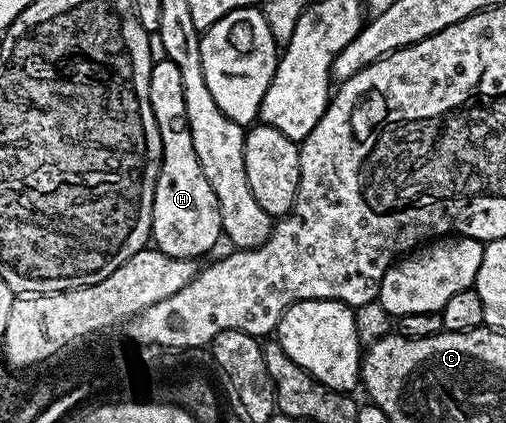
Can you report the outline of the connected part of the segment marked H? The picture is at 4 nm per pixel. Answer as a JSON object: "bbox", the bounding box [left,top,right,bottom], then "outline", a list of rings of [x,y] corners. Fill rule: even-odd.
{"bbox":[150,59,221,259],"outline":[[[167,59],[155,62],[150,71],[150,107],[154,111],[154,119],[158,123],[162,139],[160,174],[156,180],[152,208],[151,240],[155,248],[171,257],[200,259],[203,253],[208,253],[215,247],[216,240],[221,240],[220,208],[214,195],[214,187],[206,183],[206,175],[202,175],[198,155],[194,155],[194,139],[190,139],[190,123],[186,119],[186,99],[182,95],[182,75],[178,73],[178,67],[174,67],[174,63],[170,63]]]}

